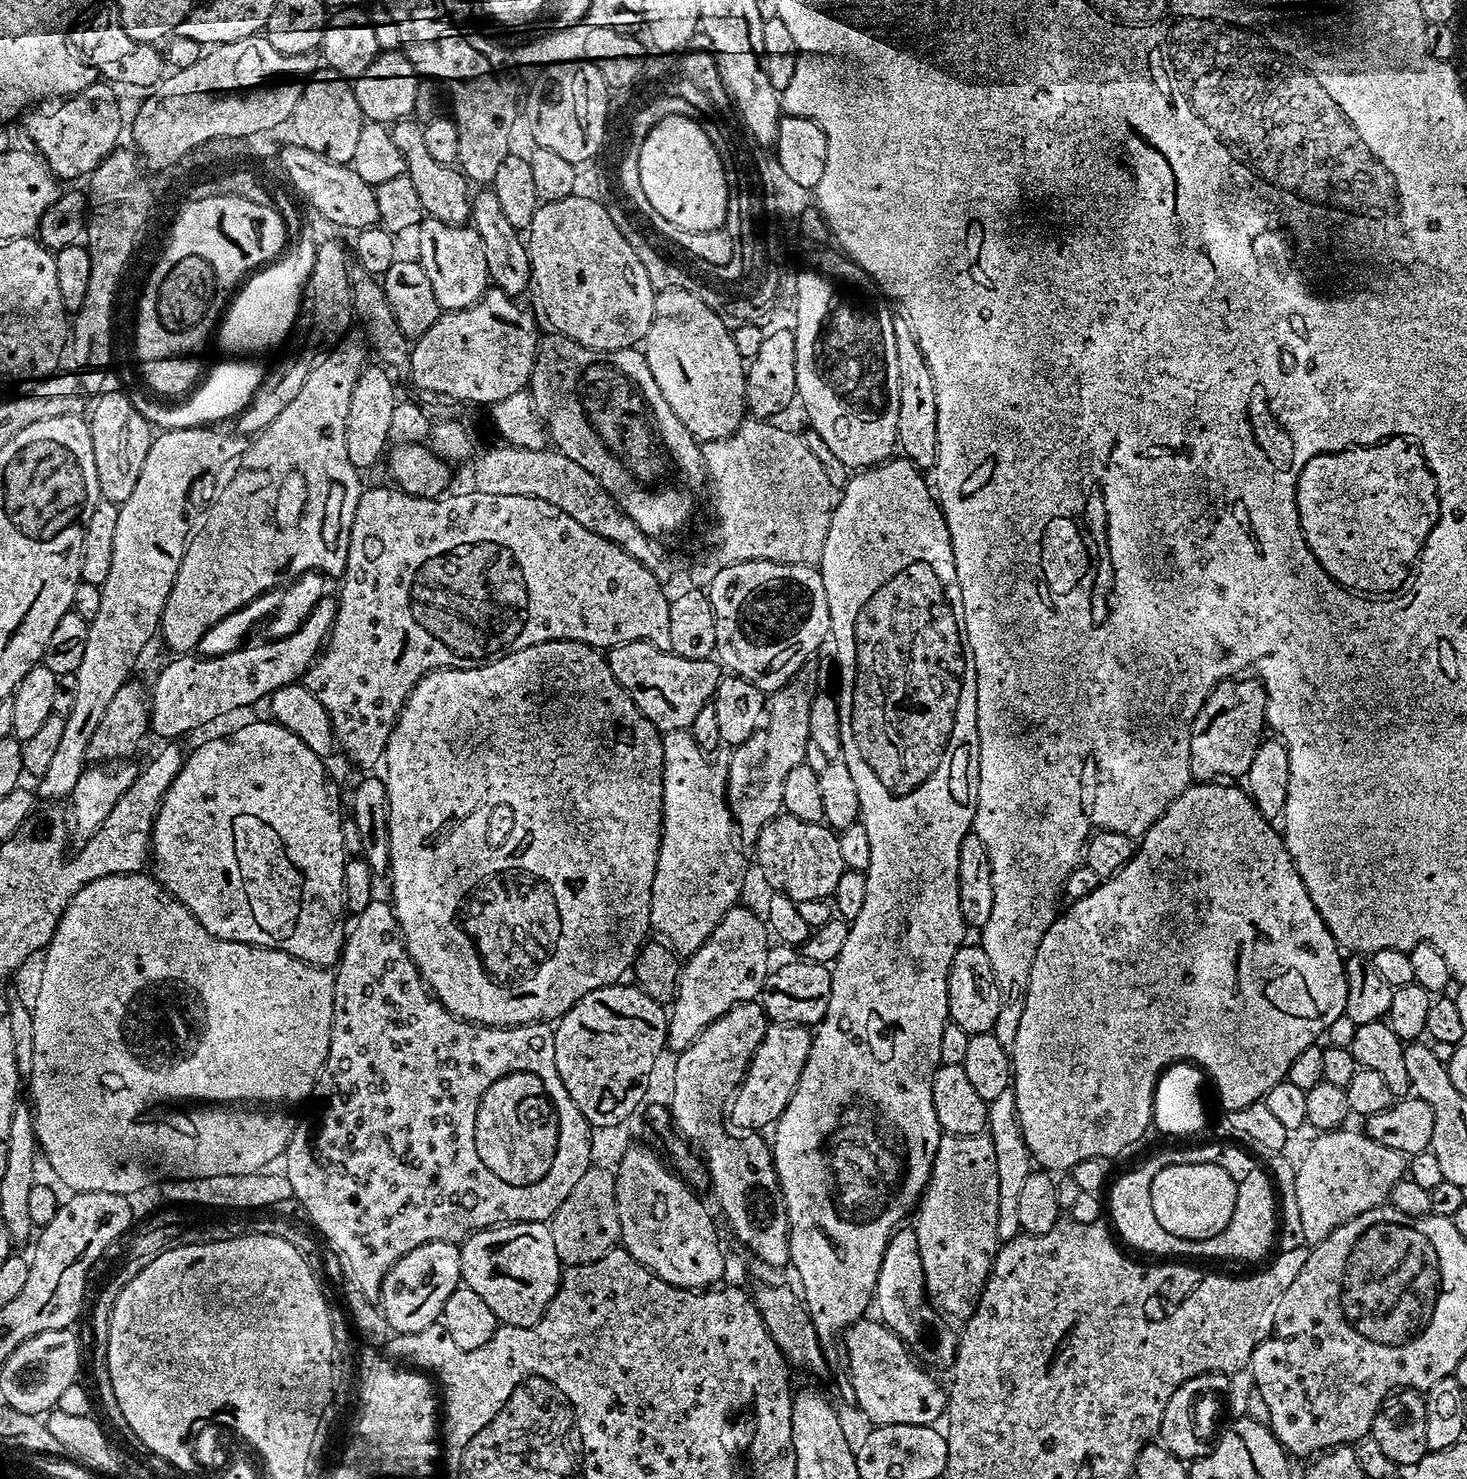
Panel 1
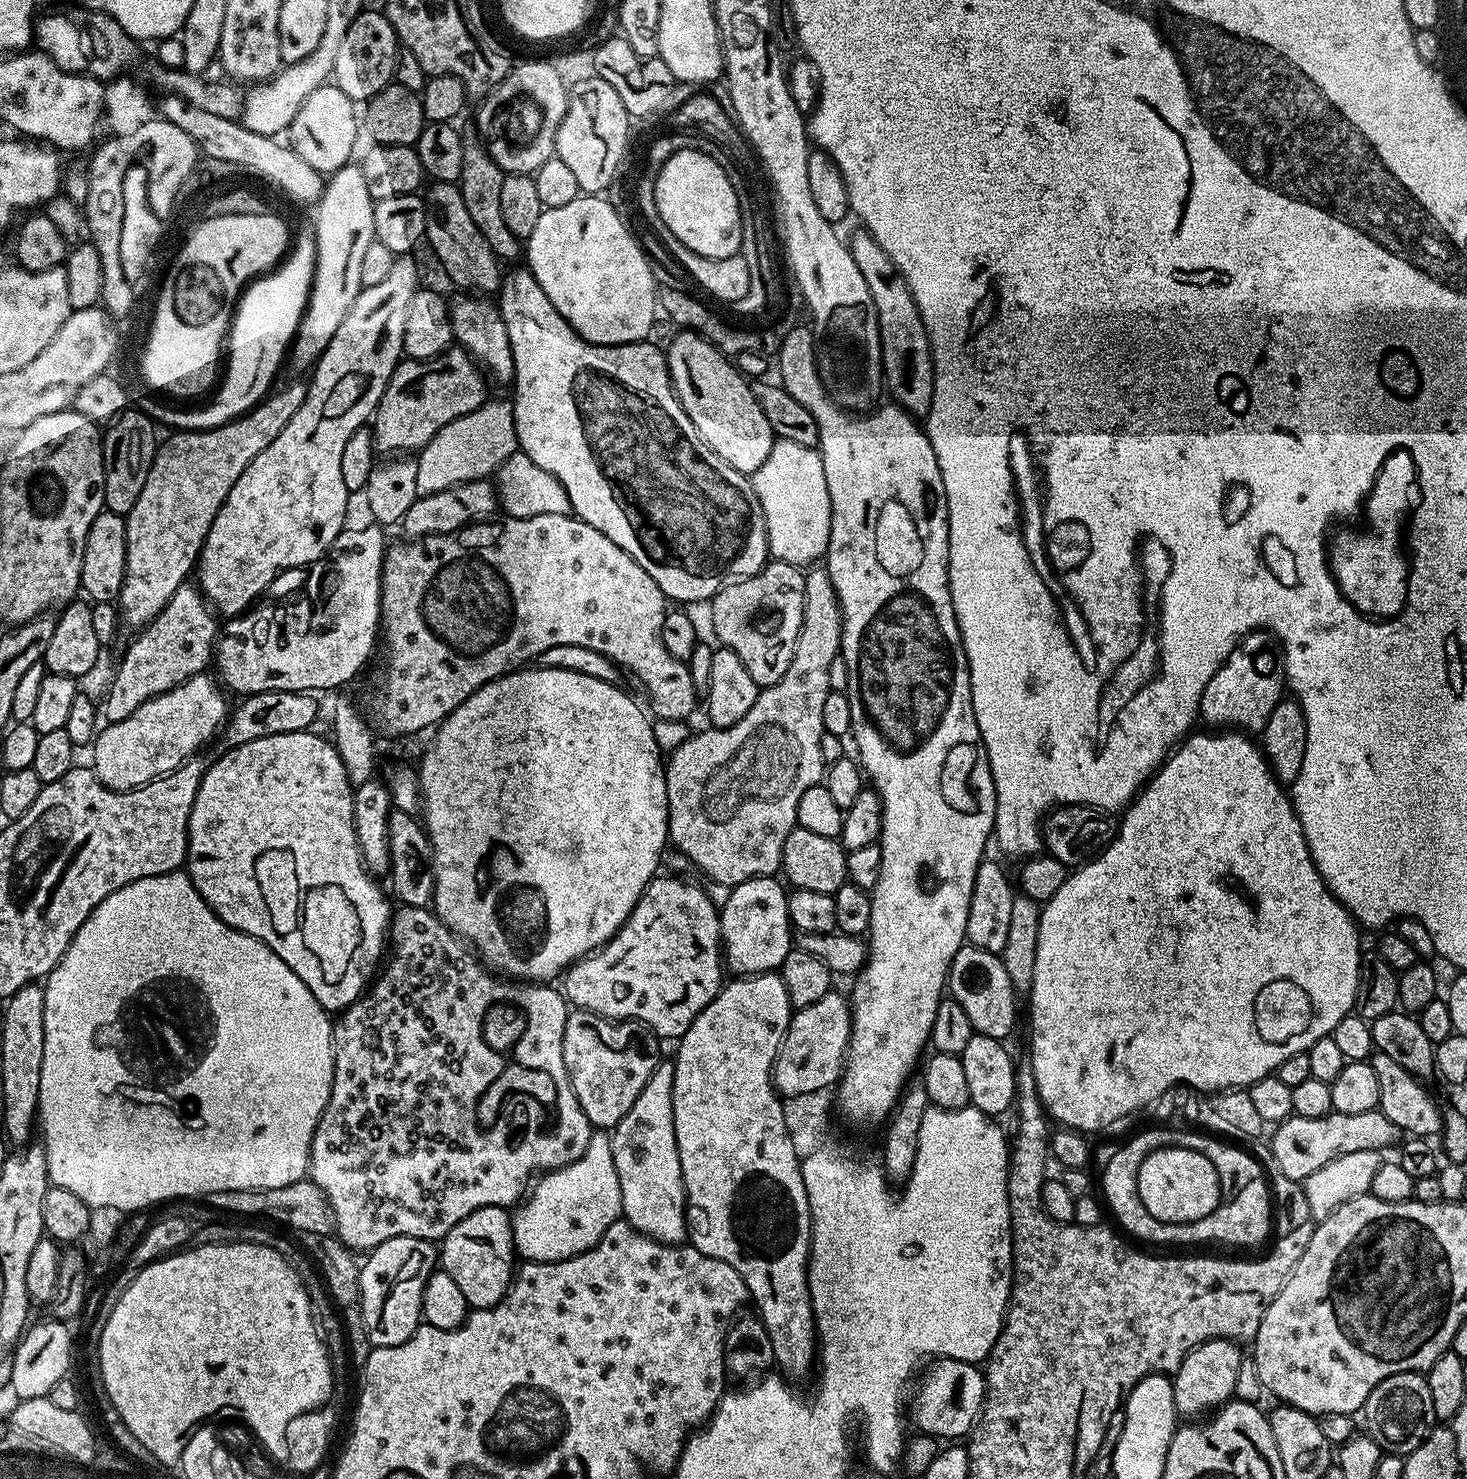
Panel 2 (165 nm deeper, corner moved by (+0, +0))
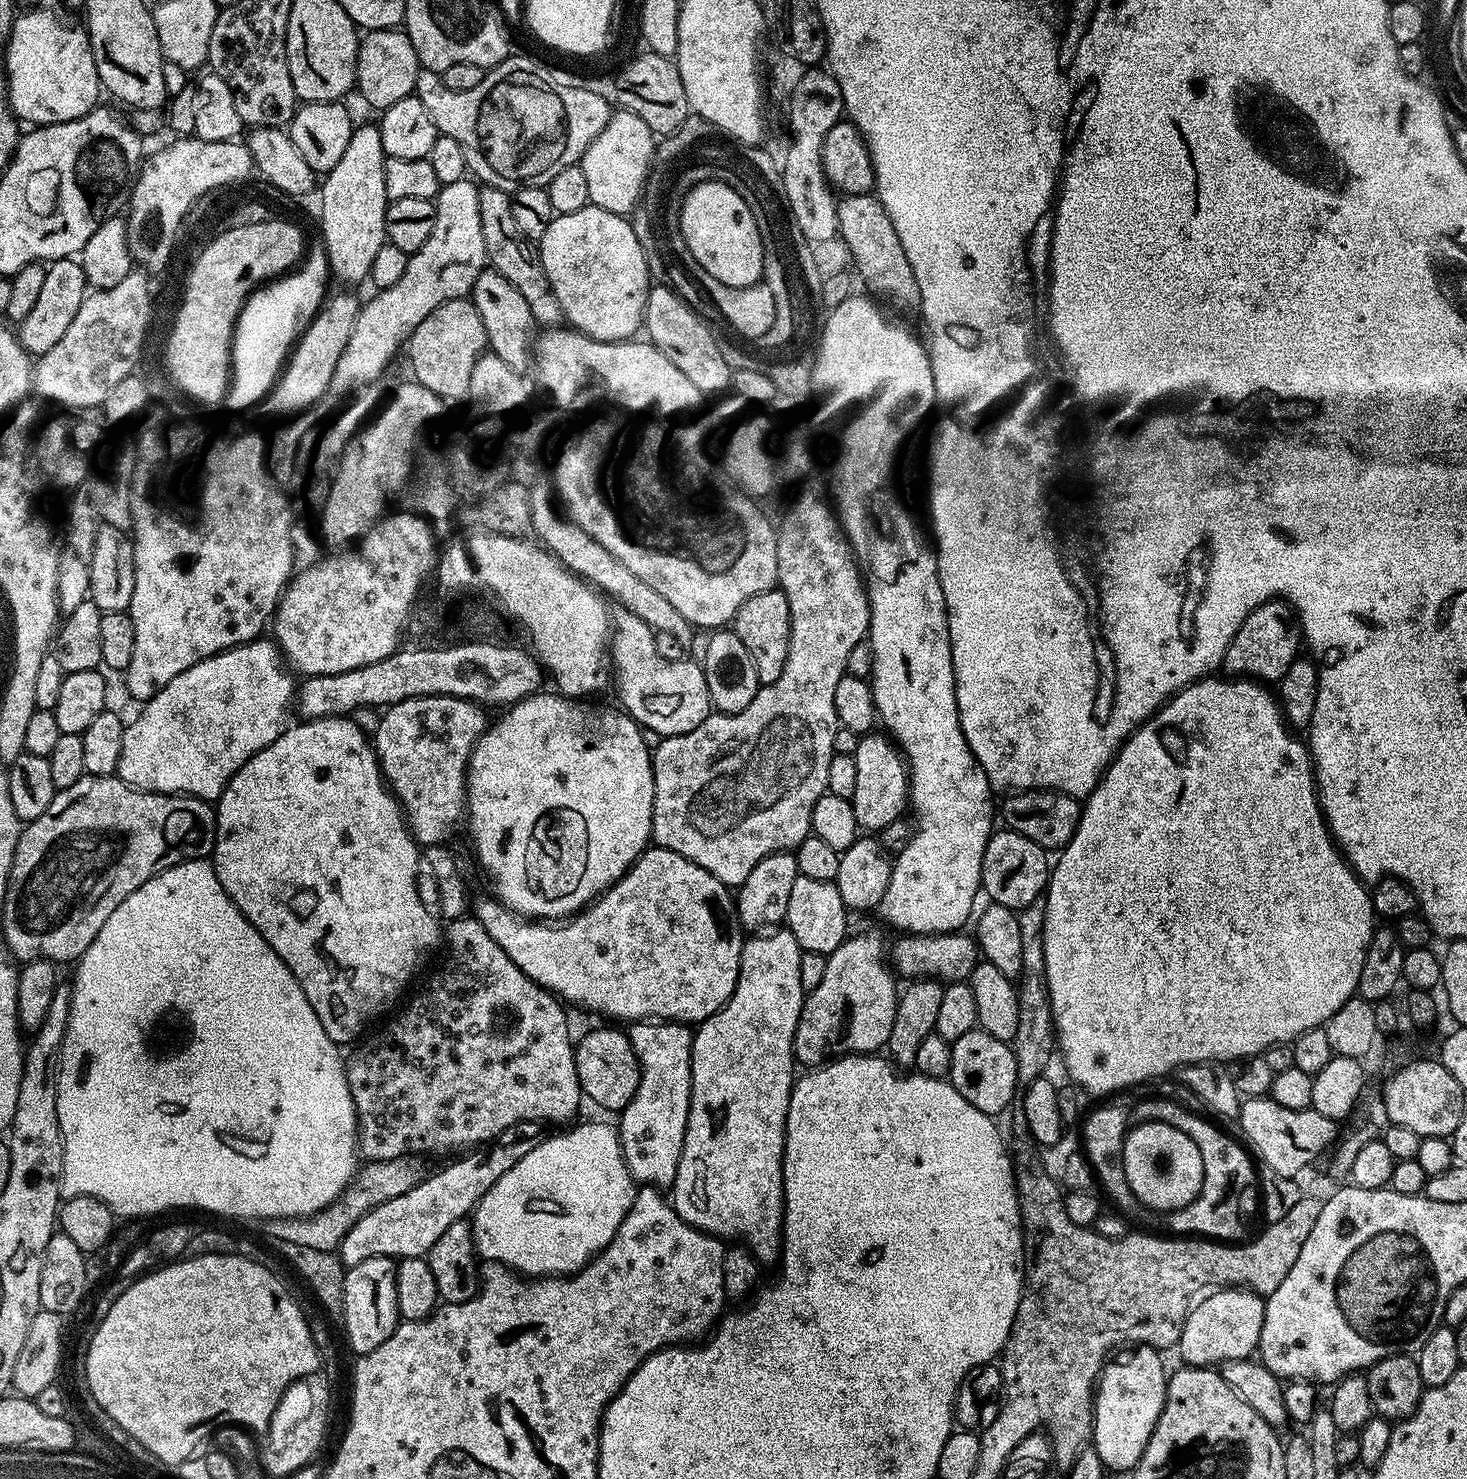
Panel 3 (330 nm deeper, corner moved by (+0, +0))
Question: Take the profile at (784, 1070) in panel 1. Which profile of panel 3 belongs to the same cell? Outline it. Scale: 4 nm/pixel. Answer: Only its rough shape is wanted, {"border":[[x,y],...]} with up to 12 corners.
{"border":[[876,932],[849,935],[807,993],[804,1066],[887,1045],[897,977]]}

